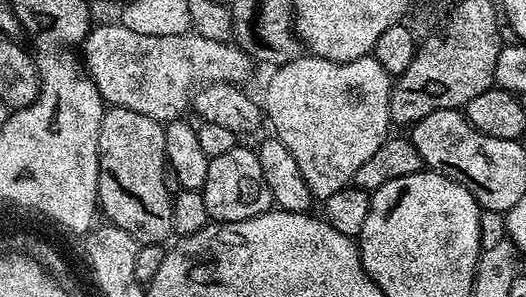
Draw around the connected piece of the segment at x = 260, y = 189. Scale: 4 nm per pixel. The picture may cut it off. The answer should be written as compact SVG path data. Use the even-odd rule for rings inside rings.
M238 146L218 158L209 160L202 191L209 217L222 224L254 218L258 214L269 211L274 204L270 188L262 178L257 153L252 148L248 149L244 146Z

